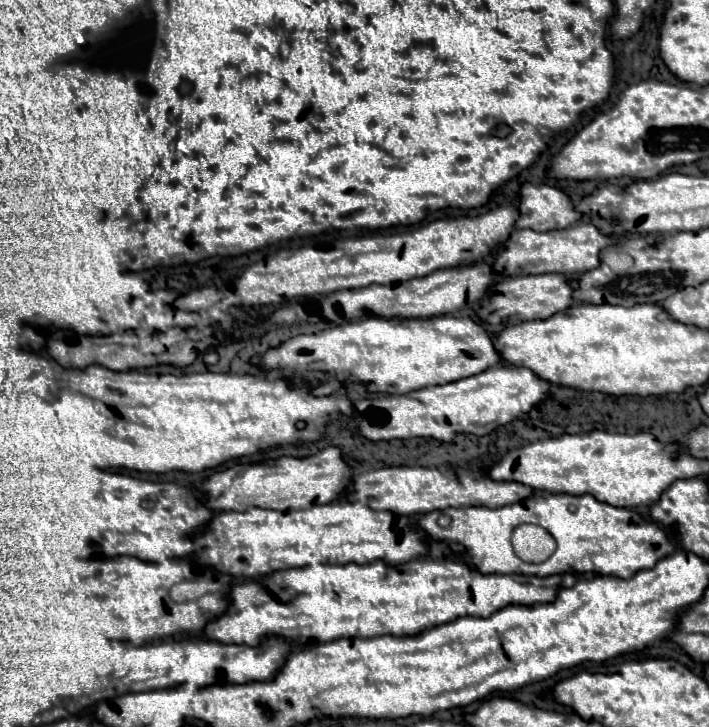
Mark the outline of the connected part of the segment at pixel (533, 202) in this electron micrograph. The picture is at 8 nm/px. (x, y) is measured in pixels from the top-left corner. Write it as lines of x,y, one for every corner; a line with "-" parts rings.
525,184
517,202
519,218
517,228
531,228
547,232
553,228
567,228
581,220
581,214
573,208
571,200
553,186

